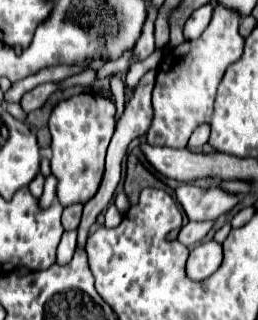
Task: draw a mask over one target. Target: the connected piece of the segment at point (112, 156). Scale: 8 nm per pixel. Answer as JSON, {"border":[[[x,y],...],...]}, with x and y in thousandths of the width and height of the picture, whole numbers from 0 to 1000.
{"border":[[[601,219],[562,225],[562,231],[554,231],[554,244],[547,244],[547,250],[539,250],[539,263],[516,275],[508,300],[500,300],[500,306],[492,306],[492,319],[484,319],[484,344],[477,344],[477,356],[469,356],[469,369],[461,369],[461,381],[453,381],[446,419],[438,419],[430,450],[422,450],[422,463],[415,463],[407,544],[399,544],[391,581],[384,581],[376,606],[368,606],[345,631],[329,631],[329,650],[322,650],[322,681],[314,681],[314,700],[306,700],[306,713],[298,713],[298,725],[306,725],[298,763],[306,763],[306,769],[329,769],[345,706],[368,694],[376,669],[384,669],[384,663],[399,663],[399,656],[415,650],[415,638],[430,631],[430,619],[438,619],[438,600],[446,600],[446,588],[453,588],[453,575],[461,575],[461,556],[469,556],[469,500],[477,500],[477,488],[492,481],[492,456],[500,456],[500,444],[508,444],[516,431],[531,431],[531,425],[554,425],[554,419],[570,413],[578,388],[585,388],[585,369],[593,369],[593,338],[585,338],[585,281],[593,281],[593,263],[601,263],[601,231],[609,231]]]}

